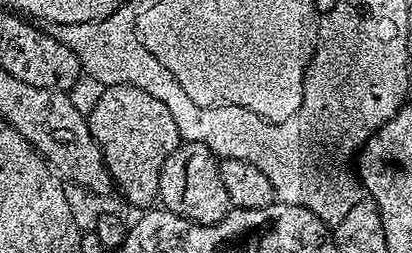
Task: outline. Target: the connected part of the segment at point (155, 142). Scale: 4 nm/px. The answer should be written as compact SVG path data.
M108 86L98 92L99 99L96 100L95 107L89 110L87 123L93 140L101 148L114 189L123 193L123 198L129 205L139 206L138 208L150 207L159 197L161 164L165 164L165 160L179 147L181 141L177 124L173 124L173 116L169 116L169 108L165 108L161 100L149 96L149 92L141 92L141 88Z

